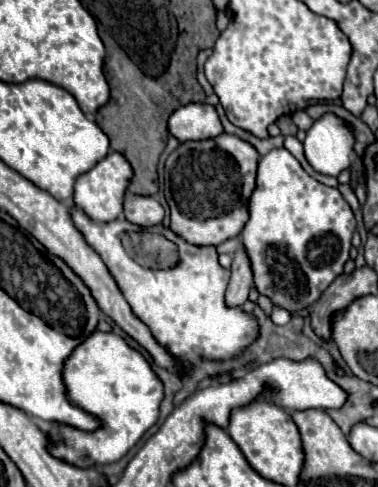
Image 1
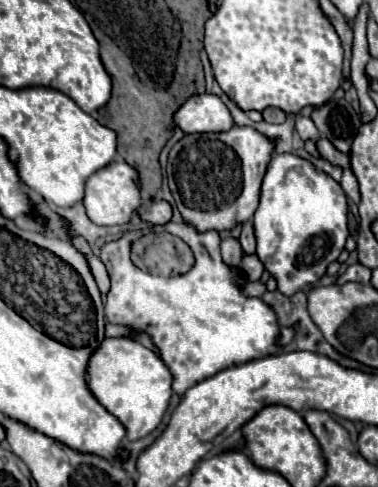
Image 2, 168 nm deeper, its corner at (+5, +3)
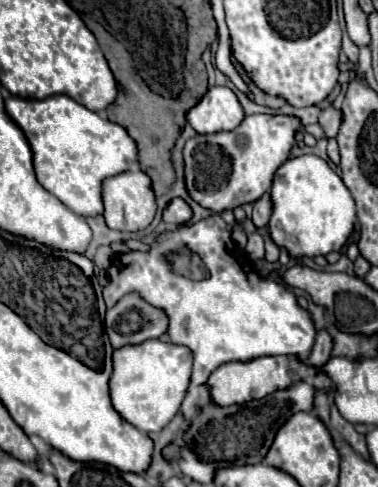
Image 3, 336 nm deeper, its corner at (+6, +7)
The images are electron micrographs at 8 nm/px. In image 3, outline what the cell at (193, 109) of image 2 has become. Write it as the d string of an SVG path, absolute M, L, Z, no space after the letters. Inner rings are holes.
M212 86L206 96L188 112L188 124L198 134L230 132L244 120L244 108L228 86Z

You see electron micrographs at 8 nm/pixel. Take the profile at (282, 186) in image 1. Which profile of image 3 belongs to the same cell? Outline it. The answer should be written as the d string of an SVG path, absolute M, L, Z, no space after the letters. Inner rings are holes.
M318 156L288 158L272 182L274 212L270 218L272 240L286 248L290 256L318 256L340 250L356 224L356 206L342 178Z

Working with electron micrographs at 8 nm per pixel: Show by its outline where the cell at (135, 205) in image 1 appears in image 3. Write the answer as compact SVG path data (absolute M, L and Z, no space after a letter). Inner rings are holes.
M174 198L164 210L164 222L172 226L182 226L190 218L192 218L192 208L182 198Z

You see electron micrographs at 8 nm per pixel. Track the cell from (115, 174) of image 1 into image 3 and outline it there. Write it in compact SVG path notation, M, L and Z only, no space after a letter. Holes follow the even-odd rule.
M142 170L124 172L124 174L108 178L102 188L102 200L104 200L106 224L112 230L120 230L120 232L138 232L138 230L148 228L158 208L156 196L152 192L152 180Z

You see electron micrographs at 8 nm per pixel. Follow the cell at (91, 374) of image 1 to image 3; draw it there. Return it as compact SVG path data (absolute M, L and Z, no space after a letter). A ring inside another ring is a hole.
M146 340L138 346L114 350L114 372L110 378L110 396L114 408L124 420L142 432L160 432L180 410L192 374L192 352L162 340Z

